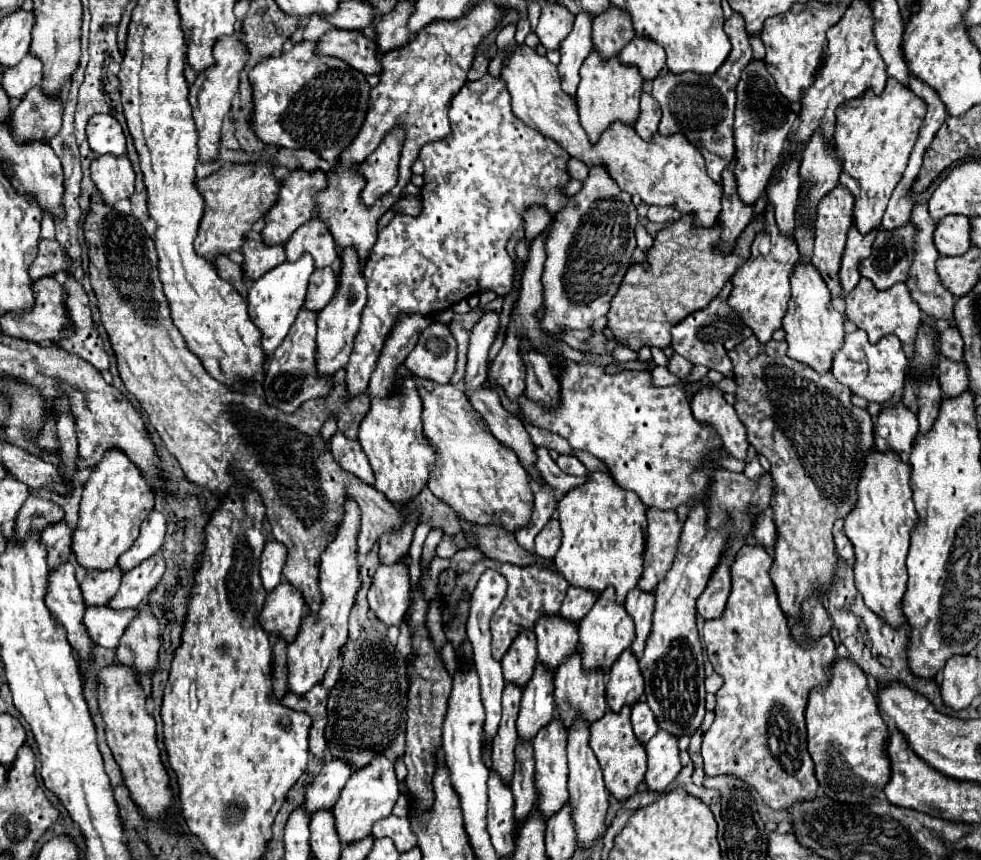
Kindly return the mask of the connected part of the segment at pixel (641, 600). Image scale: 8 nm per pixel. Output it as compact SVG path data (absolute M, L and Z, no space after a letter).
M634 588L628 598L626 598L626 612L632 616L634 626L636 626L636 638L632 642L632 652L634 656L640 656L644 652L646 640L650 636L652 628L652 612L654 612L654 594L640 592Z

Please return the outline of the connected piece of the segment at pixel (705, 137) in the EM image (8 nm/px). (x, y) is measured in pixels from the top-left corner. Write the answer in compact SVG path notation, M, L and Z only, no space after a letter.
M732 14L732 18L726 20L724 32L730 38L732 52L726 58L726 62L714 72L714 74L698 74L698 72L684 72L684 74L664 74L654 80L652 96L656 98L662 120L660 120L660 134L682 134L688 142L692 142L696 148L700 148L708 176L716 182L722 180L722 170L734 160L734 140L732 140L732 124L734 124L734 104L736 104L736 80L740 78L740 72L748 66L752 60L752 48L750 38L744 28L744 18Z

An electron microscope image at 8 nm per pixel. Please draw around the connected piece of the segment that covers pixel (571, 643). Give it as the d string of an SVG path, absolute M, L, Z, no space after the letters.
M560 616L556 620L538 620L534 634L538 638L538 660L552 672L578 648L578 626L560 620Z

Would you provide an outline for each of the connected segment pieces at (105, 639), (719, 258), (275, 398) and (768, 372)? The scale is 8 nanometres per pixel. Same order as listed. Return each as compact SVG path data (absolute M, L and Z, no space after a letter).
M108 606L104 608L88 608L84 612L84 628L90 640L102 648L116 648L120 636L126 626L136 616L136 610L116 610L112 612Z
M682 216L680 220L666 224L656 234L652 248L646 252L648 268L644 268L640 262L634 262L628 268L620 290L612 296L610 312L606 316L606 328L610 330L612 338L634 352L638 352L642 346L670 346L670 328L684 320L690 312L708 306L708 302L750 256L750 244L762 224L762 216L758 216L744 230L744 234L738 238L736 250L728 256L716 252L720 226L696 228L692 224L692 216Z
M300 310L288 336L274 352L272 362L268 362L264 380L266 404L282 410L284 414L292 414L302 406L302 402L310 398L320 398L330 392L332 380L316 380L316 368L312 368L312 356L316 356L316 312Z
M750 336L732 348L728 358L734 366L734 382L738 384L734 410L748 430L748 442L756 448L758 454L768 458L770 476L774 482L770 506L774 510L776 544L774 562L768 574L776 586L782 610L790 620L798 620L802 614L802 602L808 598L808 592L818 588L822 594L826 594L830 588L830 580L838 562L832 540L832 524L836 518L846 516L846 510L852 510L856 504L856 484L864 466L862 458L874 446L872 418L866 410L856 408L850 402L848 388L836 382L832 372L820 376L806 364L790 360L786 356L786 342L770 340L762 344L756 340L756 336Z

